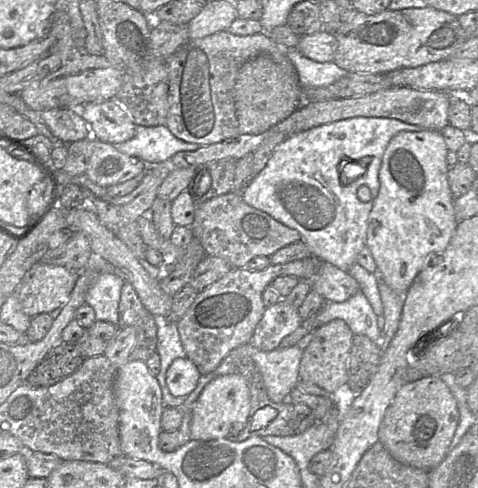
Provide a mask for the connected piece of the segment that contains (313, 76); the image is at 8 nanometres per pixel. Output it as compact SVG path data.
M288 49L286 56L297 72L302 89L331 85L348 73L334 61L316 62L305 57L297 49Z

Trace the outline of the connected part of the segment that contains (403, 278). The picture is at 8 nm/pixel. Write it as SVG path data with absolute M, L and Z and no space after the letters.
M429 129L399 132L385 149L379 170L379 193L368 217L366 246L376 262L378 276L400 295L407 292L430 255L447 248L458 225L447 177L450 168L447 164L448 152L441 132Z

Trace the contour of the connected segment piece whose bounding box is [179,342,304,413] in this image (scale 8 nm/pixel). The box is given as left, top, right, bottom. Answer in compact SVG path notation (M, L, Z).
M250 343L233 349L221 362L221 364L211 373L201 375L196 388L187 396L184 404L181 406L182 412L193 413L193 407L197 398L203 391L204 387L218 376L234 373L234 361L241 356L250 356L260 369L263 377L264 386L268 396L273 402L281 403L286 395L297 386L300 379L299 366L303 356L303 350L297 345L288 348L277 348L272 351L262 351Z

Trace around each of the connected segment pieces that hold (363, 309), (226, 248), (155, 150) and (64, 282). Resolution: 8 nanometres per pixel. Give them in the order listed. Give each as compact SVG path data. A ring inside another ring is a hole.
M361 290L344 302L324 302L317 313L318 322L326 324L334 319L345 321L354 335L366 335L379 344L382 333L377 315Z
M228 192L196 206L192 229L206 255L223 259L232 269L246 268L255 257L270 257L279 249L302 241L299 231L248 205L241 192Z
M165 125L136 126L134 136L114 145L120 152L143 160L148 166L165 163L181 151L195 151L201 146L175 137Z
M38 262L25 274L15 294L29 317L64 307L80 272Z

